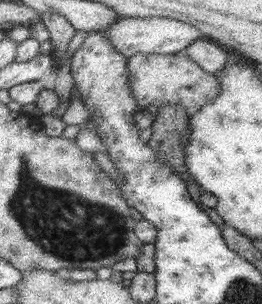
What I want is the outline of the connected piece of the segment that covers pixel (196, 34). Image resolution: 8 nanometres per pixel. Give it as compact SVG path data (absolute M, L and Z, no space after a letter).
M162 17L122 18L110 28L102 30L110 37L117 52L122 53L129 60L138 54L170 54L174 55L186 51L196 40L205 38L205 34L197 30L192 24L183 20L170 20Z

